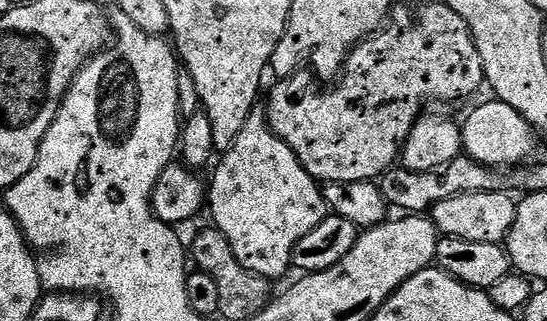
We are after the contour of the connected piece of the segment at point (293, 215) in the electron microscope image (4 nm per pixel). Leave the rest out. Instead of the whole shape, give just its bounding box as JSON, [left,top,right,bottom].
[207,105,330,281]

